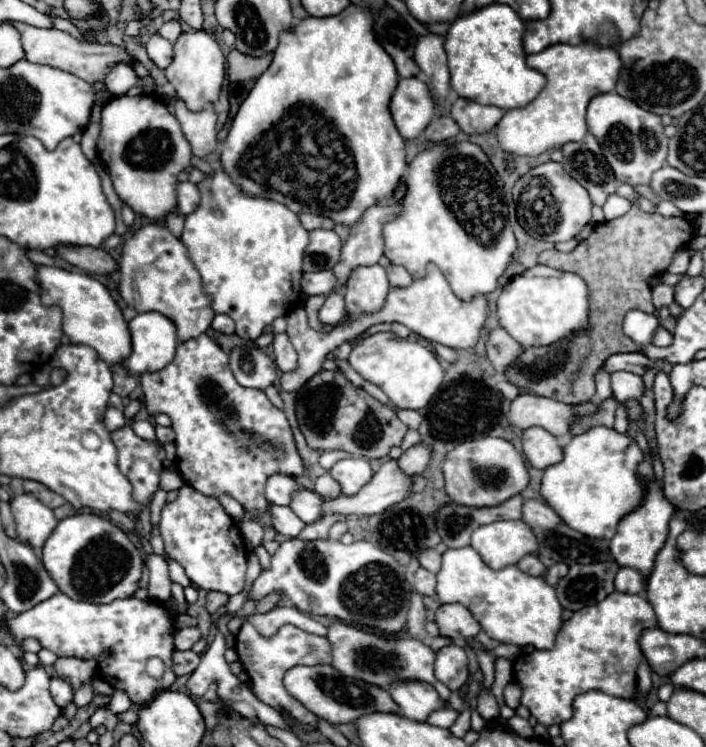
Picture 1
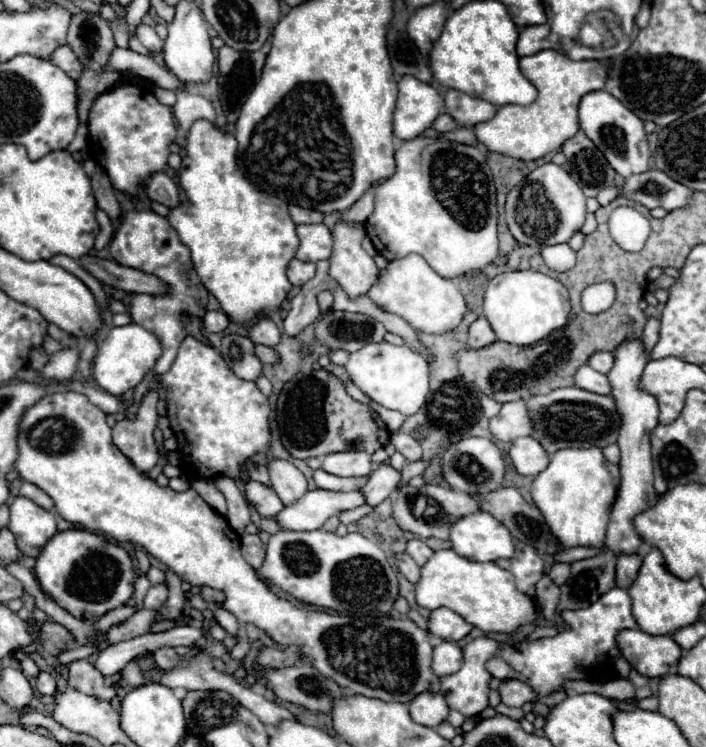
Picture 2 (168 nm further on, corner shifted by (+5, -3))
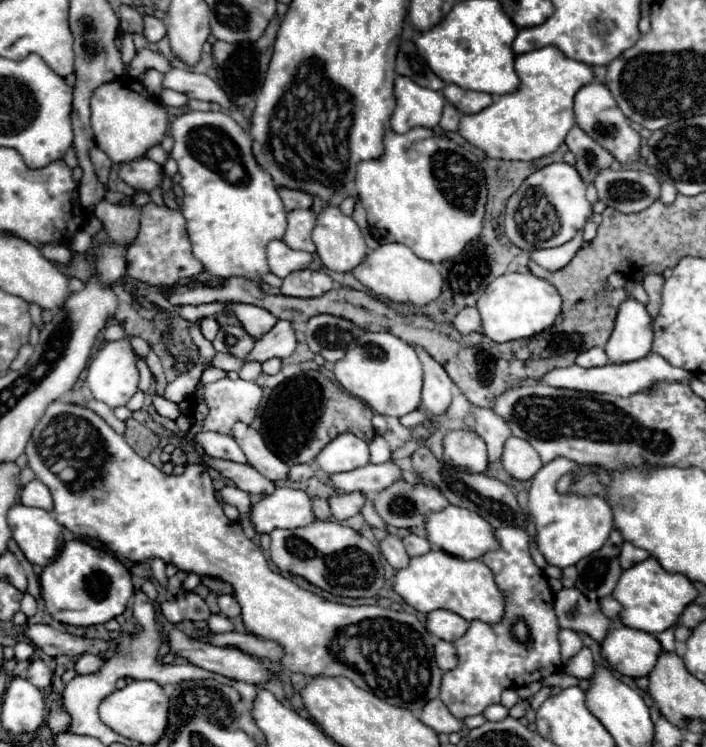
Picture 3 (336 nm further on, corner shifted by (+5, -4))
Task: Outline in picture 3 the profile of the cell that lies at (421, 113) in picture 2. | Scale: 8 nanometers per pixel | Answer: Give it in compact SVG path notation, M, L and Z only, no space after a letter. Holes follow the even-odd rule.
M398 75L394 81L396 109L390 117L390 127L396 133L406 133L412 127L436 127L442 115L444 97L438 91L416 85L410 77Z

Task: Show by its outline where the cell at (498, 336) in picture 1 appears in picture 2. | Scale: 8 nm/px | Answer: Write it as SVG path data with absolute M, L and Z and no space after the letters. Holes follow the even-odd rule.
M478 318L472 326L470 326L470 338L468 338L468 346L470 348L484 348L492 342L496 342L496 334L492 332L492 326L488 324L488 320Z

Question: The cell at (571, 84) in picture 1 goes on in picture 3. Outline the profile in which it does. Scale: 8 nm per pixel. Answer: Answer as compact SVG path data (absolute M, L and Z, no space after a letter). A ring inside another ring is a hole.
M542 47L518 55L516 73L520 77L520 89L500 95L478 113L462 115L458 133L492 159L534 161L560 147L574 125L574 95L582 85L594 81L594 73L590 65L566 57L556 47Z

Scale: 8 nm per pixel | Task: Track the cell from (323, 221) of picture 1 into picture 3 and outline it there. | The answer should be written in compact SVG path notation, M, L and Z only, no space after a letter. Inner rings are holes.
M278 189L278 195L280 195L280 199L288 211L312 207L312 195L310 193L300 193L296 189Z

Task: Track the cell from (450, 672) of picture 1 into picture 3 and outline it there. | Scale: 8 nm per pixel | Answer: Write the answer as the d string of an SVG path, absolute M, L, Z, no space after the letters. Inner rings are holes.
M436 641L436 649L434 649L434 657L436 657L436 663L442 671L448 671L448 669L454 669L458 665L458 657L456 657L456 649L452 643L448 641Z

